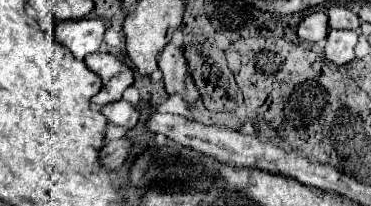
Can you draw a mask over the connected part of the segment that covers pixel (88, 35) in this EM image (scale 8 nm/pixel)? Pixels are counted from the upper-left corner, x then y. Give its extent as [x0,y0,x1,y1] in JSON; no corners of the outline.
[55,19,105,59]

